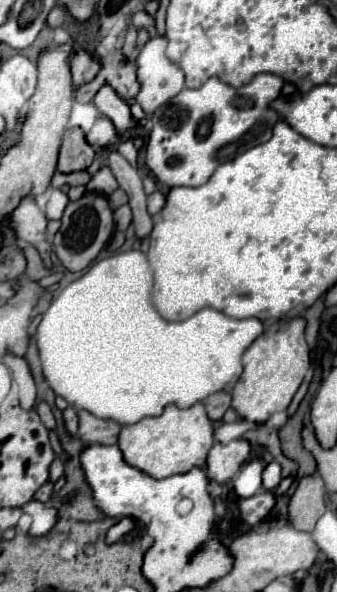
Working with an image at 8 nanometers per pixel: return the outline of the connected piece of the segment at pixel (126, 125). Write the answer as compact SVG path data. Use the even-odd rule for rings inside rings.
M109 85L99 89L99 93L95 95L95 105L103 115L107 115L115 123L119 131L127 131L137 125L137 121L129 115L129 105Z

